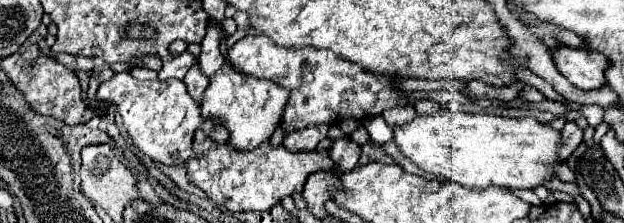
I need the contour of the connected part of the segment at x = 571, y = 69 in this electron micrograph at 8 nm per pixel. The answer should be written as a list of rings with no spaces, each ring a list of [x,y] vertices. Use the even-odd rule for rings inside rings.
[[[557,46],[551,50],[557,70],[577,88],[595,90],[603,86],[603,70],[607,68],[607,58],[595,54],[593,50],[579,50],[569,46]]]

